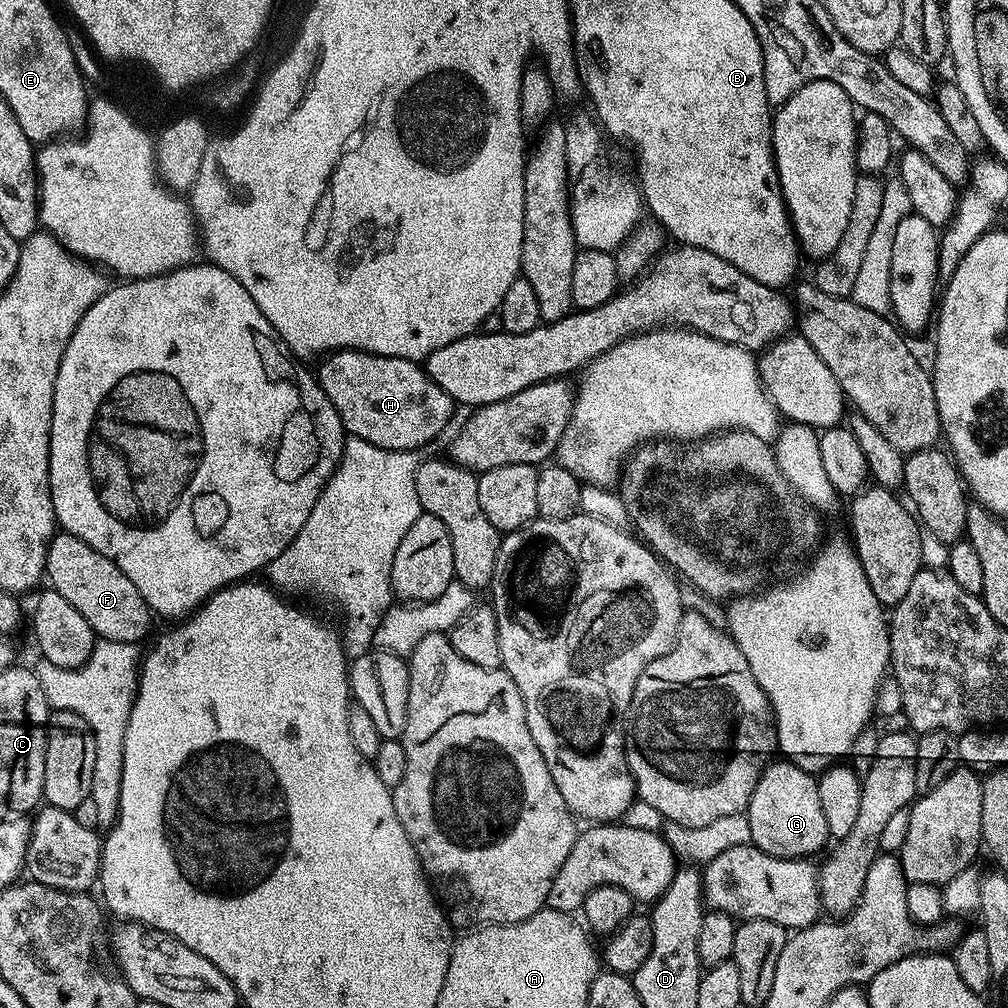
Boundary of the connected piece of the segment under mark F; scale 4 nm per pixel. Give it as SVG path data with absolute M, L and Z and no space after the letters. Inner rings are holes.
M63 530L57 531L48 544L44 571L46 580L52 583L49 584L51 591L62 594L62 598L66 598L66 602L70 602L70 606L90 622L99 639L135 645L136 640L142 639L147 632L150 609L142 594L138 594L134 582L130 582L130 578L126 578L110 558L86 546L82 538Z

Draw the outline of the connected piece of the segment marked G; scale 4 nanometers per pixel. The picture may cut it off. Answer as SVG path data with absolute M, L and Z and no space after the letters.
M788 758L779 759L773 759L761 767L748 803L746 815L751 843L771 856L806 858L830 840L826 814L822 814L822 802L818 798L818 780L815 775L807 776L796 765L799 763Z

